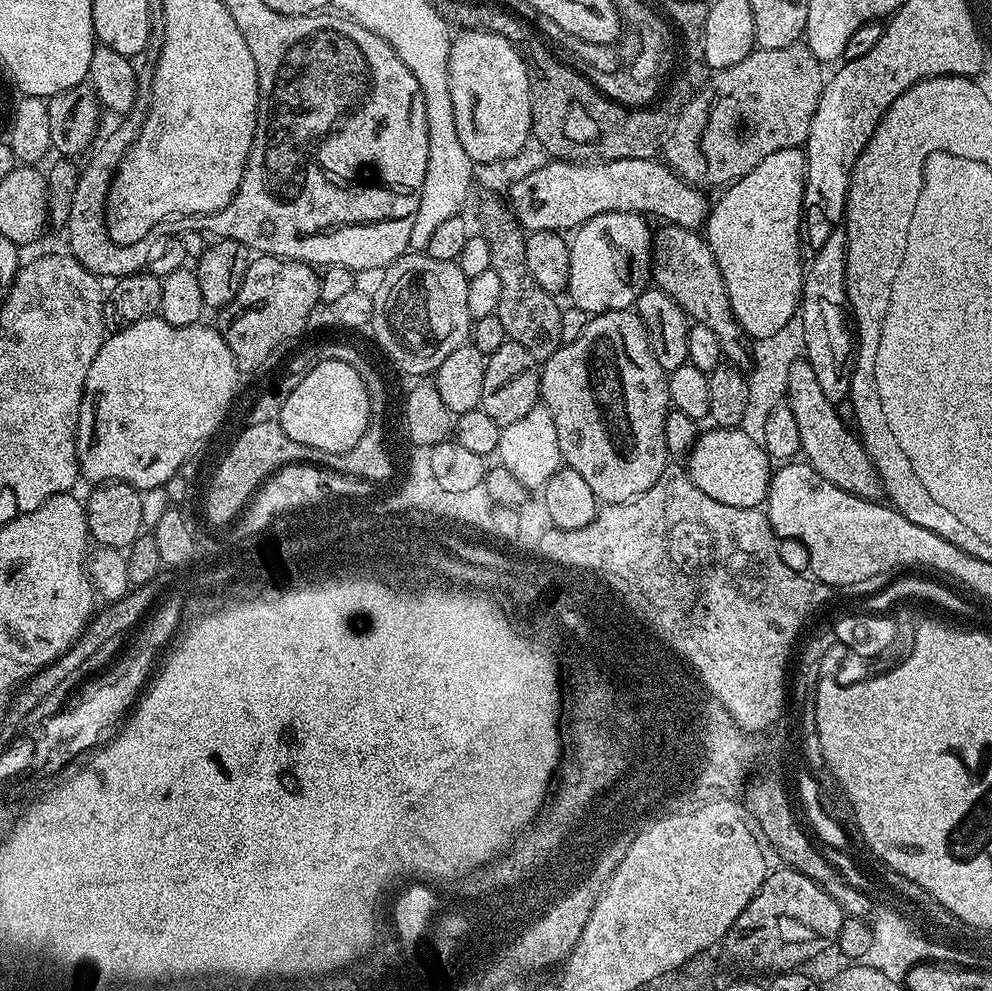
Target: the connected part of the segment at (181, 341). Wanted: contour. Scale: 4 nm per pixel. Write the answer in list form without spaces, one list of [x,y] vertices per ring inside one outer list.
[[[155,315],[142,322],[134,322],[120,332],[111,333],[105,339],[98,354],[94,354],[94,362],[90,362],[90,374],[86,374],[86,386],[76,431],[76,453],[80,463],[80,474],[85,481],[93,480],[93,485],[96,486],[113,482],[129,484],[131,488],[137,490],[163,488],[182,466],[190,452],[194,450],[198,439],[220,420],[221,413],[224,412],[224,407],[228,404],[229,393],[232,393],[233,385],[241,382],[242,376],[234,362],[234,354],[230,354],[230,346],[226,346],[223,335],[217,329],[215,332],[214,329],[207,328],[206,325],[207,323],[201,322],[190,326],[170,326],[170,322],[161,320],[159,315]]]

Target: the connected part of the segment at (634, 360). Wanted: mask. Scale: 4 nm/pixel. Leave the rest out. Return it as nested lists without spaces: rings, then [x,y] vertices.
[[[623,308],[595,313],[577,340],[572,344],[561,344],[553,356],[543,361],[540,400],[554,418],[561,461],[582,474],[590,490],[594,490],[597,501],[621,504],[632,500],[650,490],[664,473],[670,460],[664,437],[670,411],[668,378],[664,368],[658,366],[658,358],[654,358],[648,331],[635,310]]]

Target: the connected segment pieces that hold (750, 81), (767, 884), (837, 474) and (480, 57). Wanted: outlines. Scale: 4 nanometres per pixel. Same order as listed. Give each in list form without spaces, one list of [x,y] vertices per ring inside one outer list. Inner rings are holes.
[[[782,46],[782,50],[756,48],[733,68],[722,68],[715,73],[720,79],[720,104],[716,104],[712,124],[708,124],[708,136],[704,136],[704,148],[708,148],[708,160],[704,164],[712,164],[709,185],[727,186],[754,170],[762,158],[770,158],[774,150],[799,148],[807,141],[812,115],[826,83],[826,72],[820,68],[823,67],[803,47]]]
[[[780,866],[765,876],[758,894],[738,914],[734,926],[724,937],[723,947],[732,951],[740,964],[752,963],[756,972],[779,974],[785,969],[804,966],[807,960],[837,943],[846,913],[840,903],[822,886],[794,868]]]
[[[807,359],[795,360],[788,367],[786,403],[798,422],[800,447],[803,455],[809,456],[805,457],[810,461],[812,468],[818,470],[822,478],[834,482],[834,486],[858,498],[879,501],[882,496],[882,481],[871,458],[868,457],[868,451],[865,450],[859,435],[842,422],[837,405],[833,404],[830,398],[826,398],[826,394],[822,394],[822,385],[818,383],[818,378],[808,365]]]
[[[483,30],[461,31],[452,42],[448,73],[450,74],[450,103],[454,106],[454,126],[458,126],[458,139],[462,142],[462,147],[465,148],[466,154],[472,160],[473,165],[480,166],[484,160],[491,161],[499,152],[517,151],[520,147],[521,138],[528,133],[528,129],[532,126],[532,78],[524,57],[520,55],[520,49],[515,44],[511,44],[506,38],[497,36],[492,32]]]

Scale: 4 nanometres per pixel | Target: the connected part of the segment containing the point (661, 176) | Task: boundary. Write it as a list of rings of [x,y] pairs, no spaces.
[[[622,158],[603,162],[550,160],[541,163],[521,180],[511,181],[510,207],[525,233],[567,233],[594,218],[599,212],[639,212],[649,217],[661,216],[669,225],[700,230],[705,227],[710,200],[695,184],[681,180],[667,163],[653,158]]]

